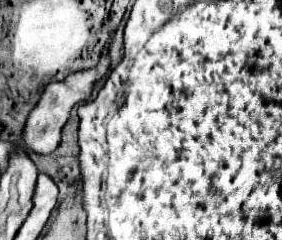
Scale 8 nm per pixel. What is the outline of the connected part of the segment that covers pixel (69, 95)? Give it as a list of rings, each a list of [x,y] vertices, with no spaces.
[[[106,48],[102,52],[100,64],[96,68],[74,72],[74,74],[66,76],[62,82],[50,82],[46,86],[40,102],[34,106],[34,110],[30,112],[30,116],[26,120],[26,126],[24,126],[24,132],[22,132],[24,146],[18,146],[18,148],[24,150],[24,152],[36,152],[36,154],[54,152],[58,148],[58,144],[60,144],[60,132],[62,132],[62,126],[66,124],[66,120],[70,116],[72,106],[78,104],[78,102],[84,102],[88,98],[88,94],[92,92],[92,84],[96,80],[100,80],[108,72],[108,66],[110,66],[110,58],[108,58],[108,48]]]

